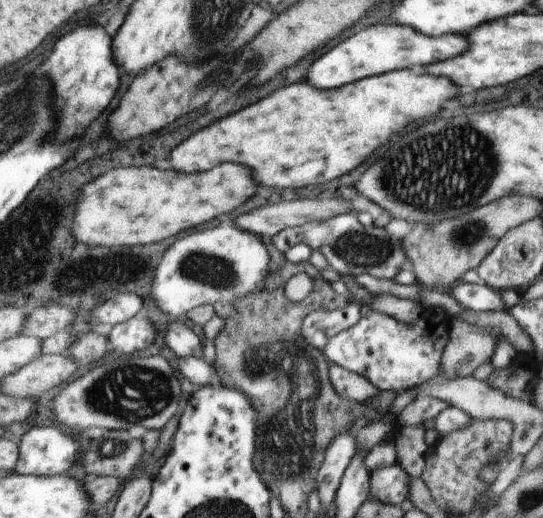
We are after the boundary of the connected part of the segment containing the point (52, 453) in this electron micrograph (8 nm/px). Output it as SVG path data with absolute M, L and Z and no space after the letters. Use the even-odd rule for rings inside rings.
M36 425L22 436L22 454L17 470L21 475L54 476L67 474L79 457L77 437L57 426Z

